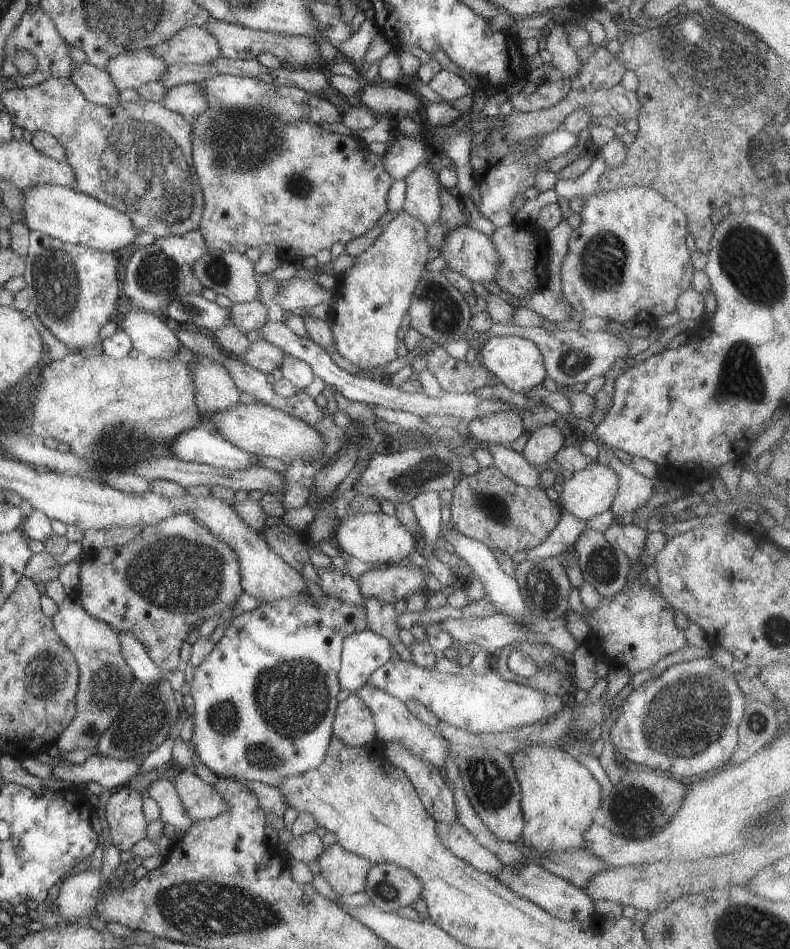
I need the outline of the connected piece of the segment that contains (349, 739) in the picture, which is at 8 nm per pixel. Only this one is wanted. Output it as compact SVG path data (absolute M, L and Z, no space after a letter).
M349 694L338 702L332 720L332 736L350 747L376 740L370 710L362 700Z

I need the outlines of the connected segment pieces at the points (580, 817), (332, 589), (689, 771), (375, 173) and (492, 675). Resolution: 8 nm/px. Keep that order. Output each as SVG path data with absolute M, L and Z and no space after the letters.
M531 744L524 749L515 749L510 754L510 763L520 786L520 809L523 817L520 839L536 853L583 850L583 831L593 823L591 814L600 803L600 787L597 780L574 755L555 747Z
M317 565L318 585L322 592L328 597L339 599L343 602L361 605L364 598L358 589L356 580L343 574L333 566L325 568Z
M706 655L705 657L697 657L687 662L680 662L667 667L654 679L648 679L639 684L633 689L627 697L619 704L619 716L615 719L613 724L609 728L609 740L613 743L613 746L617 752L622 754L625 759L633 762L636 767L641 765L645 766L648 770L661 770L662 775L669 775L676 779L688 780L695 774L706 774L708 771L716 770L717 767L725 764L731 756L731 753L736 747L738 738L737 731L738 726L743 716L745 698L739 687L737 687L737 681L734 679L734 674L730 671L729 667L722 667L713 661L713 659Z
M261 105L253 106L250 110L253 112L249 111L245 114L241 113L241 109L217 110L207 106L194 117L183 116L192 128L190 132L192 163L202 190L204 202L197 230L203 235L205 244L209 249L244 253L248 248L255 248L259 249L261 253L264 251L274 253L279 260L285 258L285 250L287 250L287 258L300 261L307 256L314 256L319 250L329 249L334 242L339 242L344 246L347 241L361 236L364 232L367 232L367 229L375 226L378 218L387 211L386 194L394 181L384 169L381 155L370 153L367 144L363 141L357 141L349 135L340 135L323 130L318 124L305 121L281 124L282 120L277 118L277 114L270 113L269 109Z
M401 659L395 663L387 661L376 668L370 674L367 683L390 694L403 704L405 701L420 702L439 721L469 733L500 733L521 725L530 725L532 722L553 716L563 706L558 696L506 681L495 671L489 670L483 674L468 671L441 673L437 669L427 670Z

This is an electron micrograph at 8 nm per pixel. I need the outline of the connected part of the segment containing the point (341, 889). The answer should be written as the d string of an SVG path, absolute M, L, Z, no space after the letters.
M339 843L326 846L316 858L320 875L338 895L364 890L366 874L372 865L365 857L341 848Z

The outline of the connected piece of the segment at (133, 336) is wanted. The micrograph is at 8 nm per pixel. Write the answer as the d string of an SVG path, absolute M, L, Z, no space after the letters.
M132 308L117 321L119 329L130 338L133 353L169 361L181 346L173 325L163 323L151 311Z

